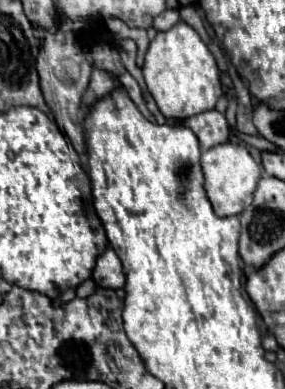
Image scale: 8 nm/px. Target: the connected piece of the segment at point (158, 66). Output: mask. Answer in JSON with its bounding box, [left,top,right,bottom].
[143,21,223,119]

